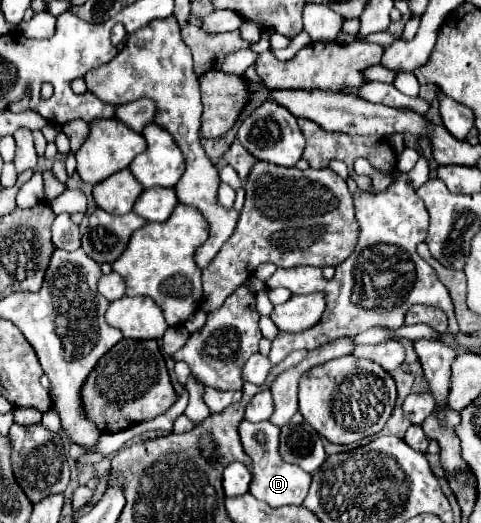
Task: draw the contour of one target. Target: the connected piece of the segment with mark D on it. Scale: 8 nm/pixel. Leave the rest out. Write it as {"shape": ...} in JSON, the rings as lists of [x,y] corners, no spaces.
{"shape":[[[243,419],[239,423],[239,437],[243,443],[245,453],[253,459],[253,480],[250,483],[249,492],[259,500],[264,501],[271,507],[283,507],[283,505],[303,505],[309,485],[311,485],[311,475],[305,473],[301,467],[293,467],[285,463],[279,457],[279,427],[273,425],[271,421],[259,421],[259,423],[249,423]]]}

